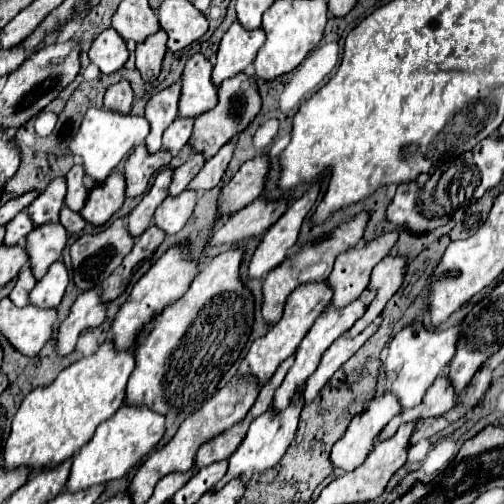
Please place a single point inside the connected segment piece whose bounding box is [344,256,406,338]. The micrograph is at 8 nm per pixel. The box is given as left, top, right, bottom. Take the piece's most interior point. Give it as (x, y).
(386, 278)

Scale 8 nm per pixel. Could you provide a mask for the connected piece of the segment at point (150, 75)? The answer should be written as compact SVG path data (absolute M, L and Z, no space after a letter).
M158 30L142 44L136 46L136 68L142 72L144 80L154 80L160 74L162 58L166 54L166 32Z

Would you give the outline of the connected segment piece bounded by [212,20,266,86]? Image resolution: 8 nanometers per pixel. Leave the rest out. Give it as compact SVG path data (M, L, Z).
M238 20L230 26L230 30L224 34L220 48L216 52L214 72L212 80L216 86L222 84L222 80L242 72L248 64L254 62L258 48L266 42L262 34L262 28L258 30L246 30Z

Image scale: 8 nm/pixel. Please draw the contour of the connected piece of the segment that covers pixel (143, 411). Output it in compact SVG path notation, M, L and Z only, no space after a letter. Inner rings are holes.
M122 406L110 420L102 422L94 438L72 456L72 470L66 480L66 492L88 490L90 486L106 484L124 478L164 436L164 416L148 410L146 406Z

